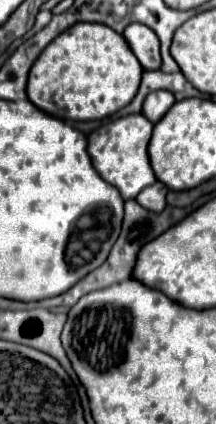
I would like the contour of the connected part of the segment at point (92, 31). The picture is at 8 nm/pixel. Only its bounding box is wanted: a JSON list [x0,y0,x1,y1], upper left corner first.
[28,22,144,120]

